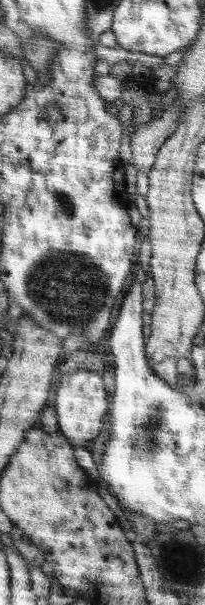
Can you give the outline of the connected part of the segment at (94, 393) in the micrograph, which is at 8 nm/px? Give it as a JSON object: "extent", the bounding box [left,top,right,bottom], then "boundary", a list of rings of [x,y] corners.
{"extent":[52,370,109,448],"boundary":[[[78,370],[73,374],[61,376],[61,383],[54,392],[52,405],[56,410],[59,431],[72,439],[73,446],[90,448],[93,443],[89,443],[89,440],[93,440],[101,432],[109,396],[108,392],[105,392],[105,385],[96,371]]]}

